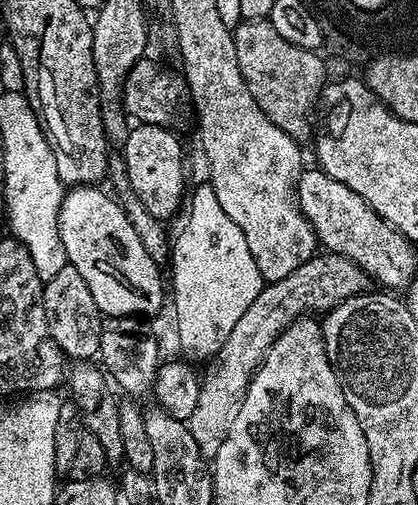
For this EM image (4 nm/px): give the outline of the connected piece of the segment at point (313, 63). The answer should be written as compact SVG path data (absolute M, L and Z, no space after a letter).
M267 19L244 20L234 29L234 46L236 47L236 57L238 58L238 70L242 70L242 78L262 114L274 122L290 138L298 142L311 141L314 136L314 120L312 124L312 111L317 111L318 101L326 87L324 80L324 64L316 57L317 53L310 48L294 46L294 42L286 42L278 30Z

